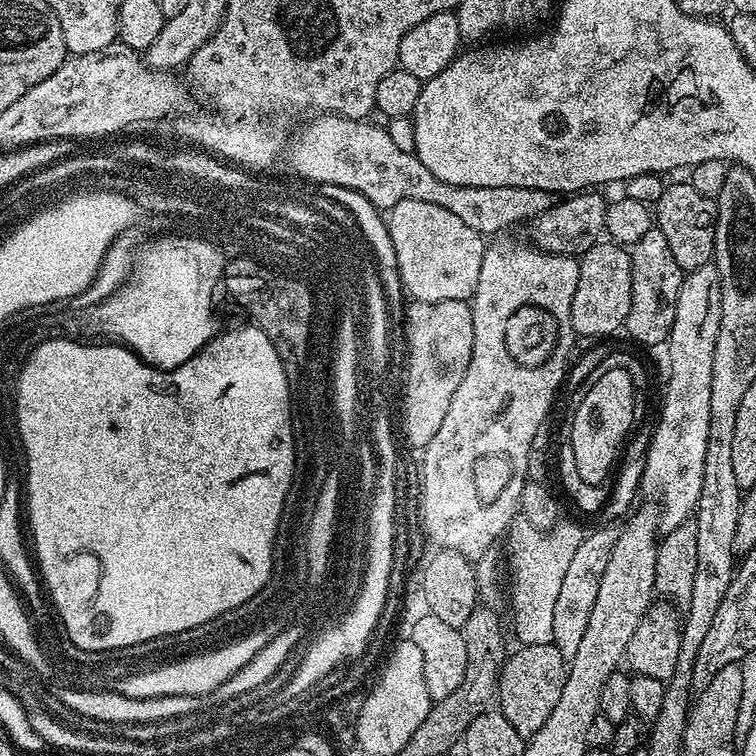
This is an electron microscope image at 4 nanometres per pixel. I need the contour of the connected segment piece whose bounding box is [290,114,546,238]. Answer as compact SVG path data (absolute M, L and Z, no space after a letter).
M327 114L317 115L300 133L296 136L296 141L291 141L290 152L296 158L296 163L294 164L295 175L299 177L301 181L311 182L313 180L316 186L321 186L323 184L333 184L334 186L348 187L350 190L356 190L359 194L365 195L366 198L373 203L373 205L379 210L391 210L395 204L398 202L406 202L407 200L417 200L418 202L430 202L434 206L442 206L442 210L450 210L450 214L455 214L461 222L466 222L466 226L470 226L470 230L479 232L481 236L485 238L495 237L497 234L495 232L500 232L503 228L510 228L514 224L518 223L520 216L528 216L527 218L535 218L540 215L542 209L546 204L546 194L542 190L537 188L519 188L518 186L453 186L450 182L442 182L438 178L434 178L434 174L430 174L430 170L426 170L426 166L422 166L422 162L416 156L415 152L407 152L398 147L390 139L390 134L387 129L378 129L375 126L370 126L367 119L363 120L351 120L345 116L329 116Z

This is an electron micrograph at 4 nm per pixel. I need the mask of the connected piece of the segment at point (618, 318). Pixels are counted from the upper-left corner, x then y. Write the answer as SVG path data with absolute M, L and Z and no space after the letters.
M601 239L600 243L590 246L583 256L579 257L578 286L574 289L574 302L570 302L570 322L577 337L612 336L628 323L630 314L630 294L632 293L632 254L625 245L611 239Z

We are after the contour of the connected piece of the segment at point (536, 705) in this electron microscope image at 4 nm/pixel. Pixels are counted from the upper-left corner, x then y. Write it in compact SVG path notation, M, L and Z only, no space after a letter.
M525 644L517 649L516 653L513 651L505 659L499 671L498 702L500 700L500 704L498 704L498 711L506 718L506 722L510 722L510 726L514 726L514 730L518 730L520 736L527 738L538 734L538 730L542 730L542 725L546 723L546 718L550 718L550 713L554 711L554 706L562 694L562 686L566 682L568 665L553 644L546 646Z

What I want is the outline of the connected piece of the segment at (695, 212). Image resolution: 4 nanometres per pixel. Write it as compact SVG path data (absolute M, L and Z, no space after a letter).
M690 182L672 185L669 183L654 204L654 224L662 230L662 235L674 254L674 262L678 262L685 274L713 263L716 254L716 202L713 197L698 194L698 190L694 190Z

